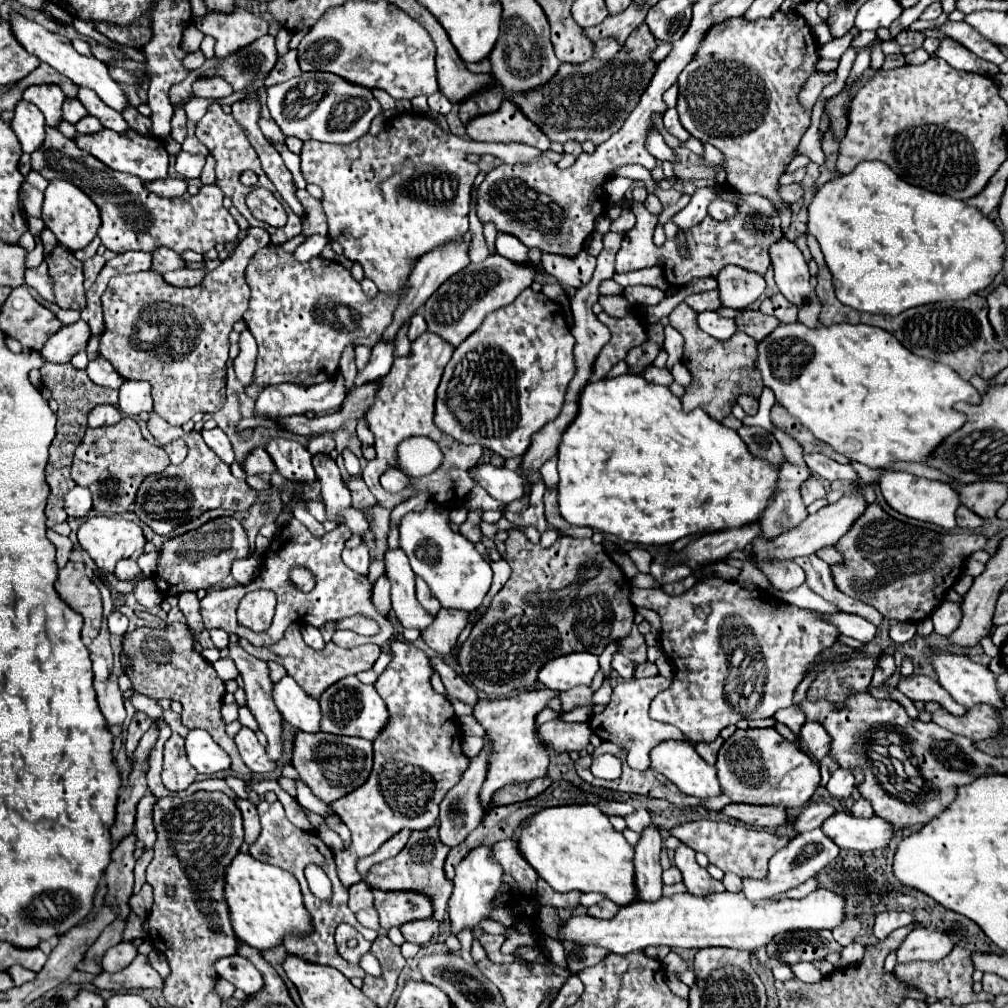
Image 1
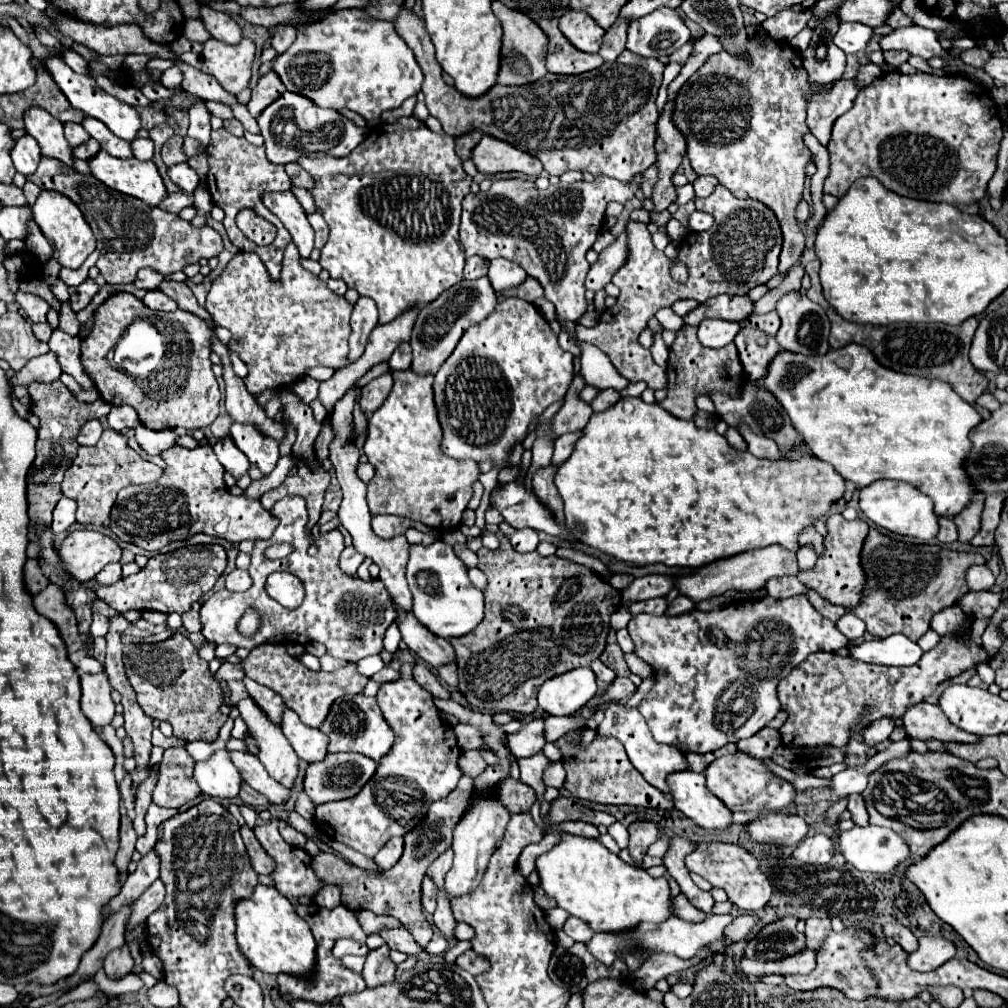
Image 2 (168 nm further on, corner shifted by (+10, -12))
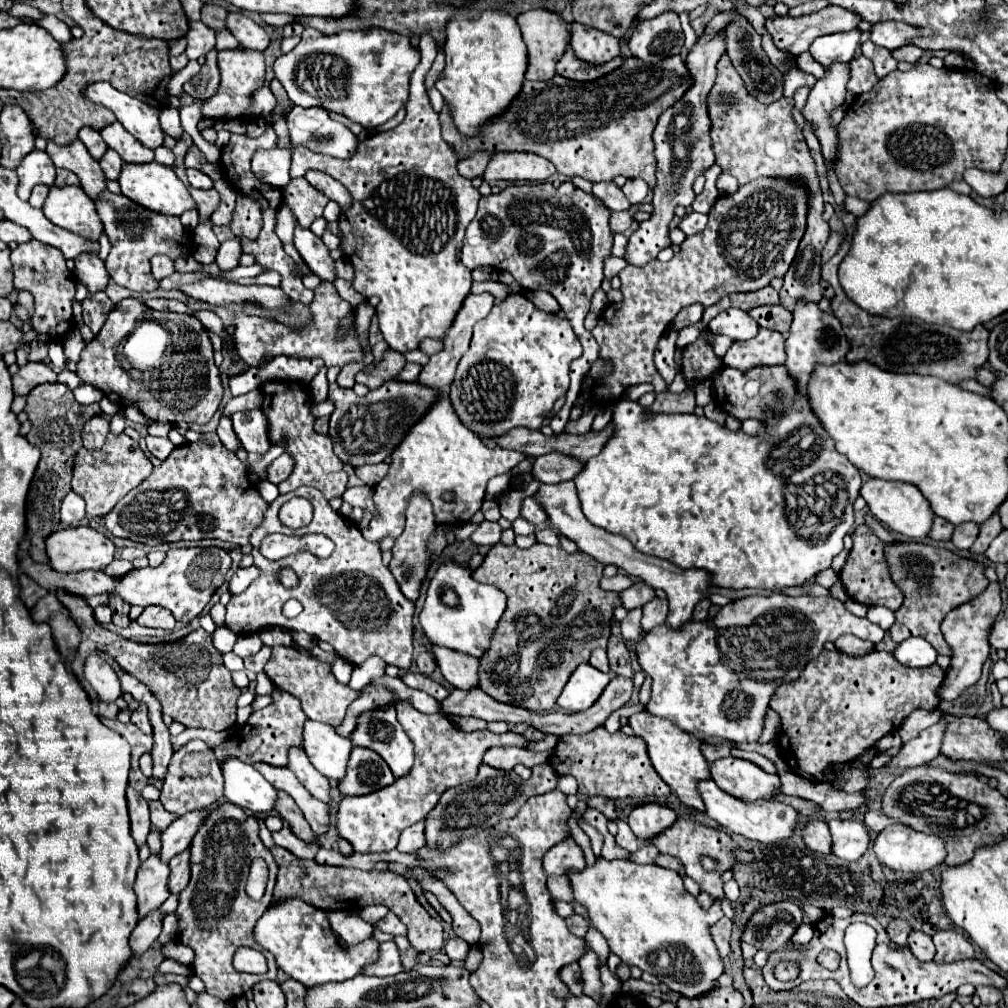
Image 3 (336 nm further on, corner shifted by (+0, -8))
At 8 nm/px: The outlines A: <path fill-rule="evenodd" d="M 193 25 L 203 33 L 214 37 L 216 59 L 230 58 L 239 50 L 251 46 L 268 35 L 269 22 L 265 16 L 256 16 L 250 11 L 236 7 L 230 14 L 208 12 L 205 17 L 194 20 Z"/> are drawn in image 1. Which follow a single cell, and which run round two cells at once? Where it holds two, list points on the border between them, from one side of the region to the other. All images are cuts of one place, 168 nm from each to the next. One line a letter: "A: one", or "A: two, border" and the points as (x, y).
A: one

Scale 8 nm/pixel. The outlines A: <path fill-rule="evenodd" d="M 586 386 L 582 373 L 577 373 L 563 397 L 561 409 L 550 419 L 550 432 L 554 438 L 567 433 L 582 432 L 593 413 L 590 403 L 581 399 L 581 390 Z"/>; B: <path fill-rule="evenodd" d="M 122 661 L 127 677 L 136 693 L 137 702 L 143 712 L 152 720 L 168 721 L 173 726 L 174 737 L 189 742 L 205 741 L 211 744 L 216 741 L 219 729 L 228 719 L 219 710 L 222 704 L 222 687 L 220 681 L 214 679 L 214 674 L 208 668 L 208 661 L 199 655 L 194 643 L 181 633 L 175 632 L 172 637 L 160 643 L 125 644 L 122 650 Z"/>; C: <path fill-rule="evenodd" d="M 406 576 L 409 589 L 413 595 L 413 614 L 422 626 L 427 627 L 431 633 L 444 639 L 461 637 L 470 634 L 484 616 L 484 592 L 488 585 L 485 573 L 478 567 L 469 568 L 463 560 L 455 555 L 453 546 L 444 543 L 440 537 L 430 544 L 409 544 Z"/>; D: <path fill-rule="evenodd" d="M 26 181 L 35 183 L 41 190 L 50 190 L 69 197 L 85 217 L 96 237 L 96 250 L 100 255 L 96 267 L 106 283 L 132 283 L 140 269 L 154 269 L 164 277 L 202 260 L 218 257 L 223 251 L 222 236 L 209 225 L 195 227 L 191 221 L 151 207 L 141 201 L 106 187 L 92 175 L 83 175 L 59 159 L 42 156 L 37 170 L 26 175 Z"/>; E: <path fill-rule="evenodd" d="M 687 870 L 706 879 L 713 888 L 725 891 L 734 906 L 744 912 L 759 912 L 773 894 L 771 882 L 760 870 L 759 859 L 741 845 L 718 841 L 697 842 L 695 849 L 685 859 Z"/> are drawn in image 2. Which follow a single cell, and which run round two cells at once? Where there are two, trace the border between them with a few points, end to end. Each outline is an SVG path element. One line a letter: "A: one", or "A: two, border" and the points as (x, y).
A: one
B: one
C: two, border (468, 569), (468, 579), (483, 592)
D: one
E: one

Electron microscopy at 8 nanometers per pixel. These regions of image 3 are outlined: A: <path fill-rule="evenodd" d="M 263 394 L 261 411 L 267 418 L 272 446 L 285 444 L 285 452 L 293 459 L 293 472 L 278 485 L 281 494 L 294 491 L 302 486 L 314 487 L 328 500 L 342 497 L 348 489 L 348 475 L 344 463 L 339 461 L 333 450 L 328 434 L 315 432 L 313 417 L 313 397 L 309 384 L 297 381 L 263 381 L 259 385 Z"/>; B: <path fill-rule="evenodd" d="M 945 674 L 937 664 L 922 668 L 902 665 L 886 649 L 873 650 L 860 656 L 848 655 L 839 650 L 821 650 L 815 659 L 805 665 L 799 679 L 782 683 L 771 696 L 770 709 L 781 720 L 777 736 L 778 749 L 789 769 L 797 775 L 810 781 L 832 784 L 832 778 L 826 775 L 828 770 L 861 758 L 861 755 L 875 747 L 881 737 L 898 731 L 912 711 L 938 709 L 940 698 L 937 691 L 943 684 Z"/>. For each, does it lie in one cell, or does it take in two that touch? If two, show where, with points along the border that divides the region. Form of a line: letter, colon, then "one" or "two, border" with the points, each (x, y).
A: one
B: one

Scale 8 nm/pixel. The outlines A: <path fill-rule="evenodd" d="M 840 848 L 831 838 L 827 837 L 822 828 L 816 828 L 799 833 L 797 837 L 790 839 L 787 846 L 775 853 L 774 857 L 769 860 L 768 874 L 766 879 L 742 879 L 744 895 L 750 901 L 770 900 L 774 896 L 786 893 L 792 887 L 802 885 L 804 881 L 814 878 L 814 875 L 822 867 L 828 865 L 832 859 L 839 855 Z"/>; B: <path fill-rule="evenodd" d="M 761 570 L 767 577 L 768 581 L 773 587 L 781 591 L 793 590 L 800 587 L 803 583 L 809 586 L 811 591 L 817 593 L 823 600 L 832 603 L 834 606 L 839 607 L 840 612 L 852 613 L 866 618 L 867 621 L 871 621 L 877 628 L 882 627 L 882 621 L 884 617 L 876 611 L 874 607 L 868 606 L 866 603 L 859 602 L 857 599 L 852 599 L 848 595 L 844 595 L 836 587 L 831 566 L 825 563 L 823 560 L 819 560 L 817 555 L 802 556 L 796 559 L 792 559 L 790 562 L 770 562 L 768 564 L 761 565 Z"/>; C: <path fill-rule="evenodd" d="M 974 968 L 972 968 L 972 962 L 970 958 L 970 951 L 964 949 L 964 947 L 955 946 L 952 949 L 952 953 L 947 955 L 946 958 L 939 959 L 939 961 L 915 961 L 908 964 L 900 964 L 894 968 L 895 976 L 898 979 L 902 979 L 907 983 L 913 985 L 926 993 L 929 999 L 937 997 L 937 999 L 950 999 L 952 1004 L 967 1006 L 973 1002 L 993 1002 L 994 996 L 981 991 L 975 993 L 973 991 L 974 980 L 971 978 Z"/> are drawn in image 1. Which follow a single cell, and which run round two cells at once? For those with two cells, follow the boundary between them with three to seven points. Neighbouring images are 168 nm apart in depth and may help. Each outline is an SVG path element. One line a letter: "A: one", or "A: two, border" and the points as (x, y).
A: one
B: two, border (792, 561), (802, 568), (805, 582)
C: one

